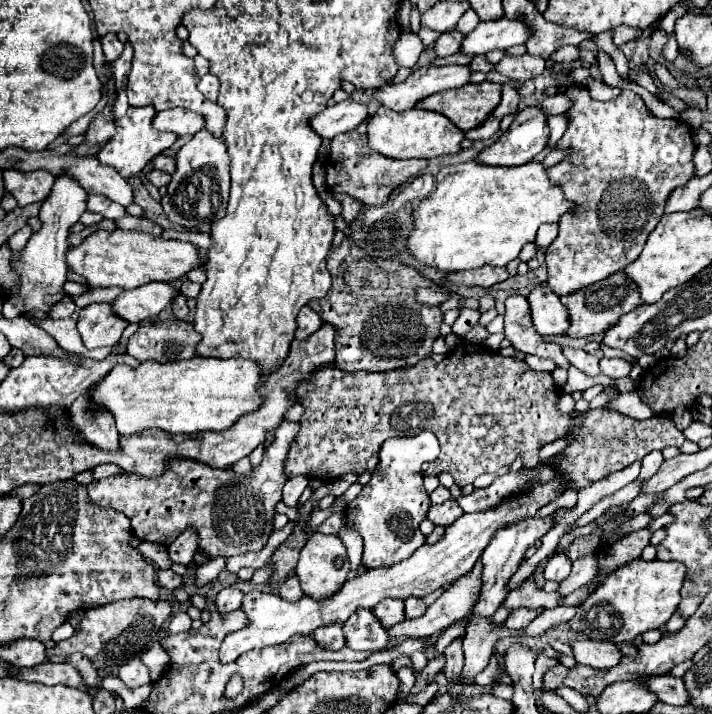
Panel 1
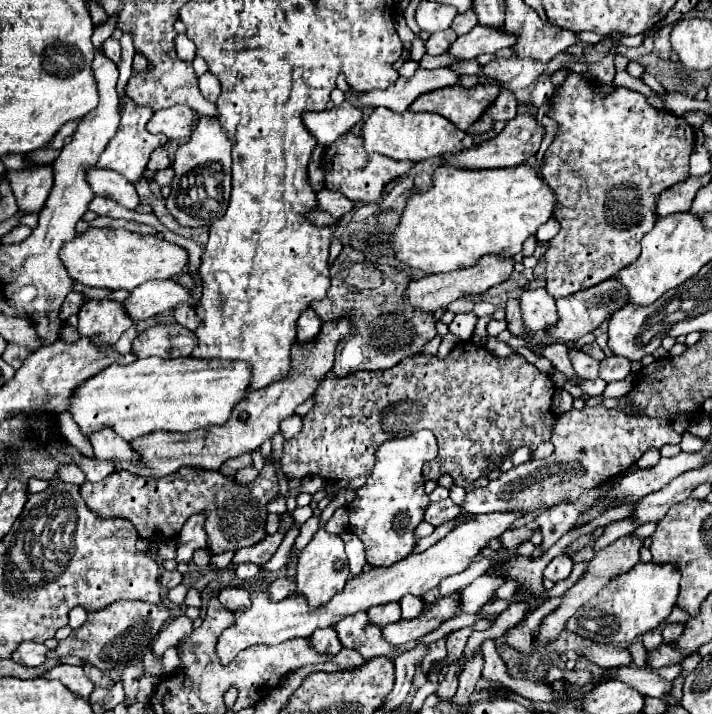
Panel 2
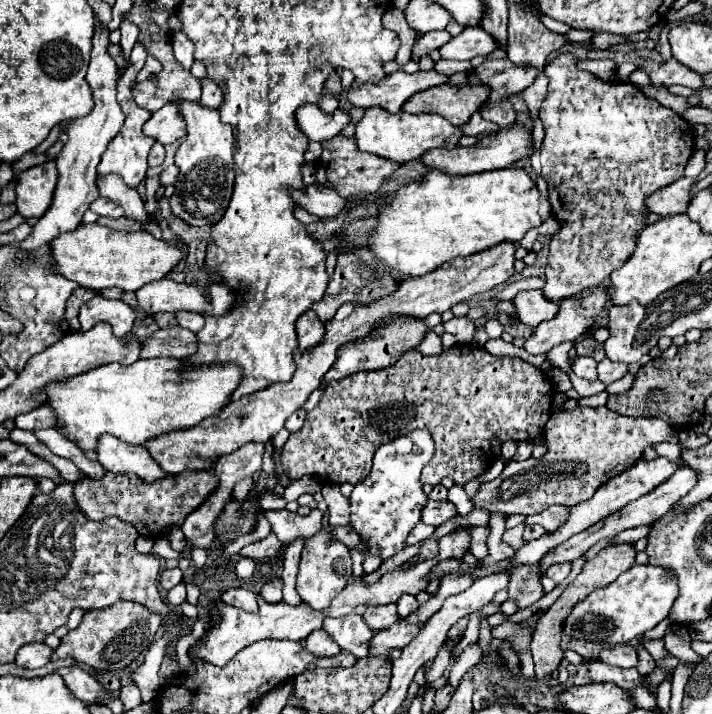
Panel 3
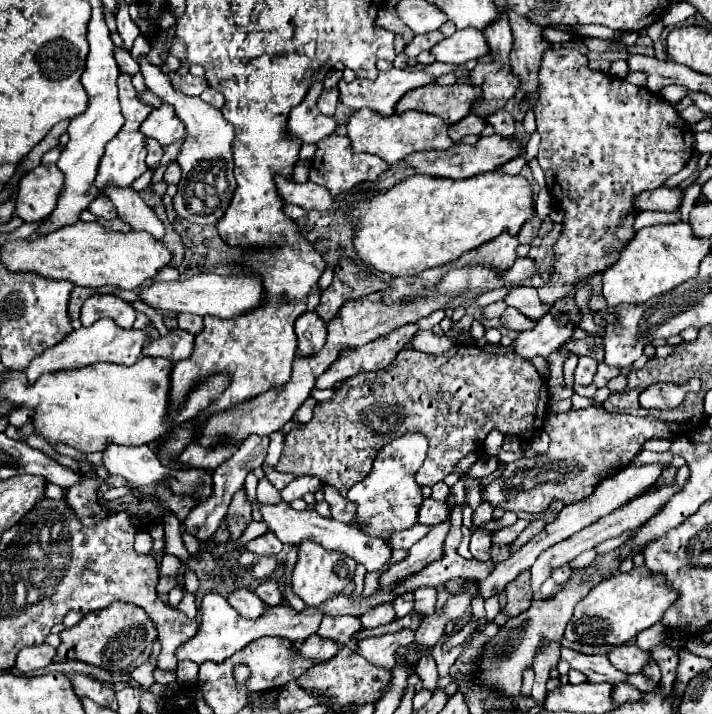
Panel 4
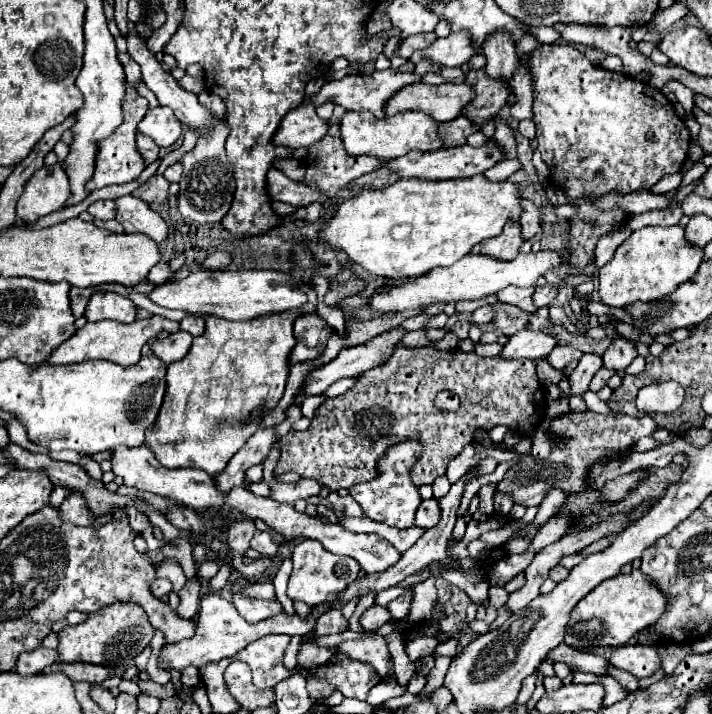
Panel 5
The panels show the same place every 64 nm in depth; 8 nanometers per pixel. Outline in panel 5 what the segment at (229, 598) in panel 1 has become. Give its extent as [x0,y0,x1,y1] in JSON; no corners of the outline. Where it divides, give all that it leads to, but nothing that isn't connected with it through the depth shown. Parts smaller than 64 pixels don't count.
[232,594,282,622]

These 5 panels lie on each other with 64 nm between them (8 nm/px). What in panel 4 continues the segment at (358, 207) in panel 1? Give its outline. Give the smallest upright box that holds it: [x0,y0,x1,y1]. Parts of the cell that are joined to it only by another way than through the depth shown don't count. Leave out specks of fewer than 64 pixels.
[276,176,334,212]

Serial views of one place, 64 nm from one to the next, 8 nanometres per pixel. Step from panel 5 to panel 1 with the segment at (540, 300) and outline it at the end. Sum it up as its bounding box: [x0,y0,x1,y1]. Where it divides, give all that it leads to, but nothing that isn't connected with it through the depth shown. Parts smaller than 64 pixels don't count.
[546,88,696,296]

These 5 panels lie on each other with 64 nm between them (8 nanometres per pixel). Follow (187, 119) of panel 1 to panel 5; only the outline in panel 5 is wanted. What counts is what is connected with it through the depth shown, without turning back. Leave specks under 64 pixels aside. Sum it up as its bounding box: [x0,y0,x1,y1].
[138,106,182,148]

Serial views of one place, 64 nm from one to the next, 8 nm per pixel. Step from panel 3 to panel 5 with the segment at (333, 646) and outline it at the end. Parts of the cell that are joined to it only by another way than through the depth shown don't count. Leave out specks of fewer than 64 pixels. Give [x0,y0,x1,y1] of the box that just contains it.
[298,638,336,670]

